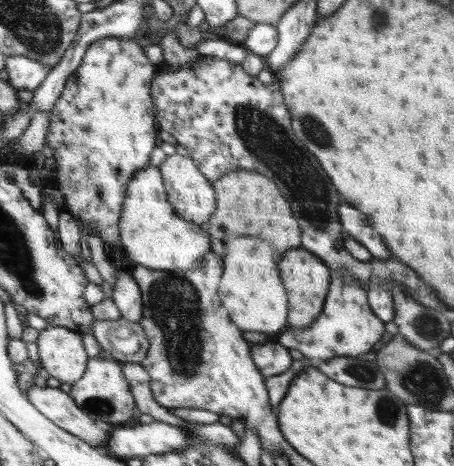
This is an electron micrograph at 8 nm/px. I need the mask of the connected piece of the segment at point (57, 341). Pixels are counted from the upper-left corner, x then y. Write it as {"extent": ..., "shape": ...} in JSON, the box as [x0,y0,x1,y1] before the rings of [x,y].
{"extent":[35,326,89,383],"shape":[[[49,326],[35,341],[39,362],[61,383],[77,383],[86,372],[89,356],[85,354],[81,335],[63,326]]]}

